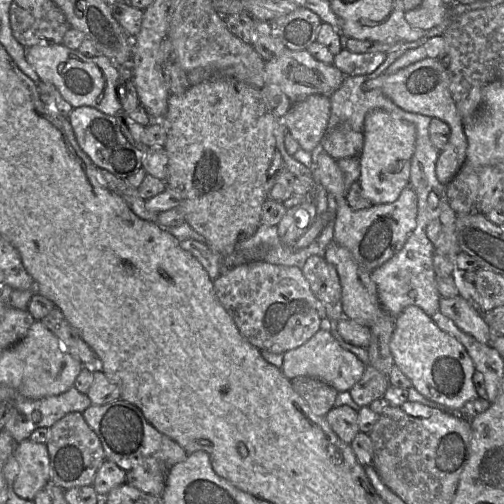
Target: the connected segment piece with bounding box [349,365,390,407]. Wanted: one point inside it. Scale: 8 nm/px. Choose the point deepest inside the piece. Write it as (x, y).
(373, 384)

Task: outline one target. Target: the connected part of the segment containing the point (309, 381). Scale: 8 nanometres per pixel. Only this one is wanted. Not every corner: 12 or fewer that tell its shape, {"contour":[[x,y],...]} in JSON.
{"contour":[[313,377],[291,381],[314,414],[325,416],[338,391]]}

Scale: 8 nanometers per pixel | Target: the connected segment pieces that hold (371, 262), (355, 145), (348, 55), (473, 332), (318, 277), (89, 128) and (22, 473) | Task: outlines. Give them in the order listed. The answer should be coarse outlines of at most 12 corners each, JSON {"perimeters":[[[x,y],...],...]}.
{"perimeters":[[[406,186],[395,202],[354,210],[337,196],[334,241],[372,272],[417,225]],[[349,123],[325,134],[323,149],[336,161],[359,157],[364,132]],[[342,49],[334,65],[347,77],[374,72],[387,53]],[[461,295],[441,297],[439,311],[465,333],[490,344],[483,314]],[[312,255],[302,267],[324,305],[341,302],[336,268]],[[94,107],[68,120],[95,166],[125,179],[142,167],[114,117]],[[16,444],[19,471],[13,482],[21,498],[34,500],[50,481],[46,444]]]}

